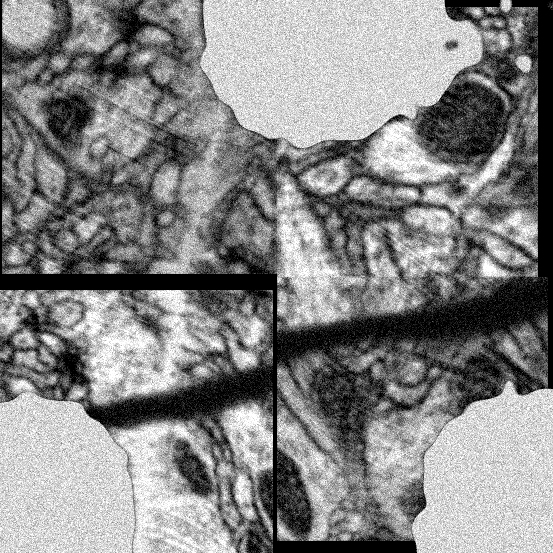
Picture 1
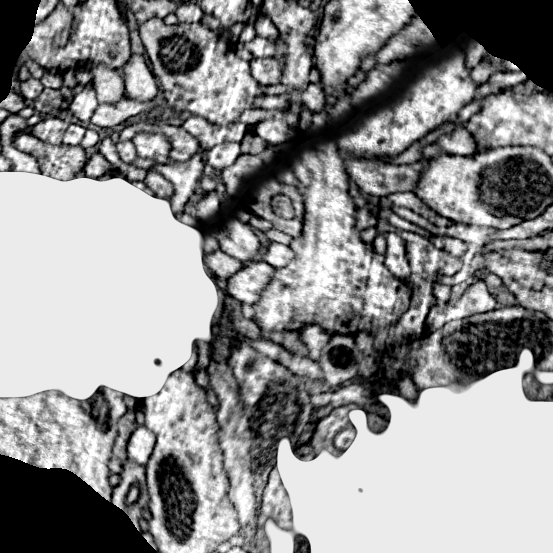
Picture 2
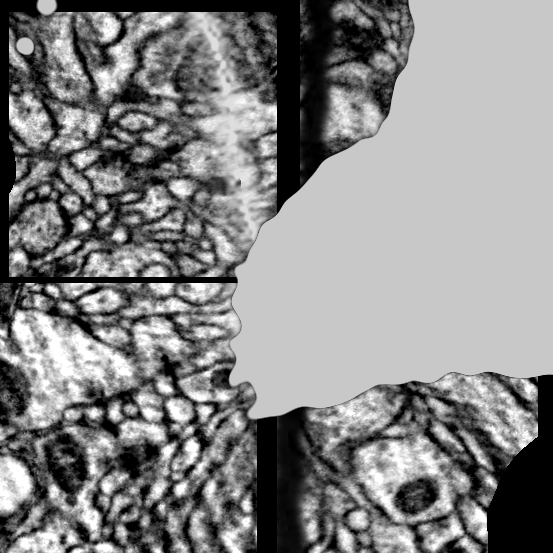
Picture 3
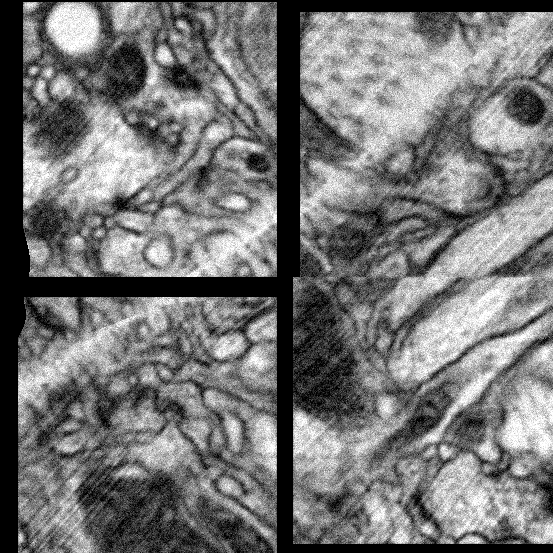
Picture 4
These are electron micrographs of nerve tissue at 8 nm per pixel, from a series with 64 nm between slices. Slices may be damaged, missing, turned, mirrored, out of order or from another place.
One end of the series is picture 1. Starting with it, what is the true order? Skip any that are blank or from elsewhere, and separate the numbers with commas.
1, 2, 4, 3

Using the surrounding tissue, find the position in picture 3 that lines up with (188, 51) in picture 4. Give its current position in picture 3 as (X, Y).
(138, 494)

